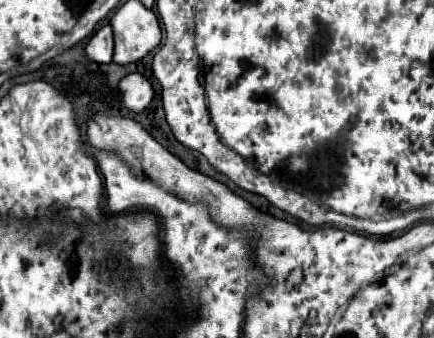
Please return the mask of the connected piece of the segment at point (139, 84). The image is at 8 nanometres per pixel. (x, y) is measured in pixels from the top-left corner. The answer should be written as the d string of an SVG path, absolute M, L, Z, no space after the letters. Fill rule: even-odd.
M128 74L120 82L122 102L132 112L142 112L154 98L152 84L142 74Z

